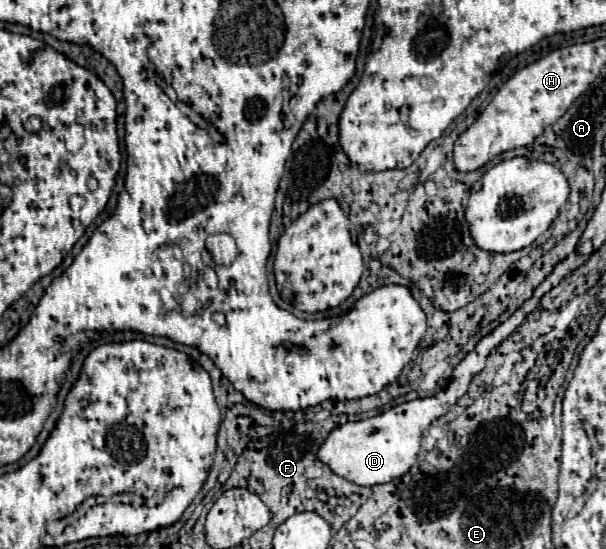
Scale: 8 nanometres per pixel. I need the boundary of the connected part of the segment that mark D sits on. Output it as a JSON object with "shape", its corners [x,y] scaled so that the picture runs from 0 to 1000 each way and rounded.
{"shape":[[[946,461],[939,464],[936,472],[929,472],[926,479],[916,483],[916,490],[909,494],[909,501],[880,530],[880,541],[873,548],[866,548],[833,588],[827,588],[820,599],[814,599],[807,610],[800,610],[787,632],[748,672],[751,679],[751,701],[738,705],[734,712],[715,719],[715,723],[698,723],[698,727],[682,727],[682,730],[672,730],[672,734],[662,734],[662,738],[652,738],[645,741],[642,749],[635,752],[625,752],[612,763],[599,763],[599,767],[583,767],[583,770],[569,770],[569,774],[559,774],[556,781],[546,785],[546,792],[540,796],[540,803],[530,811],[523,832],[546,851],[550,862],[589,880],[589,883],[599,883],[599,887],[616,887],[616,883],[625,883],[625,880],[642,880],[662,865],[668,865],[678,847],[685,843],[685,832],[691,825],[691,807],[695,807],[695,789],[711,774],[711,767],[718,767],[721,760],[731,760],[741,741],[771,716],[771,705],[777,698],[777,690],[797,676],[800,668],[800,654],[804,647],[827,625],[833,621],[860,588],[863,581],[889,556],[893,541],[913,526],[936,497],[949,494],[959,479],[965,475],[965,468]]]}

